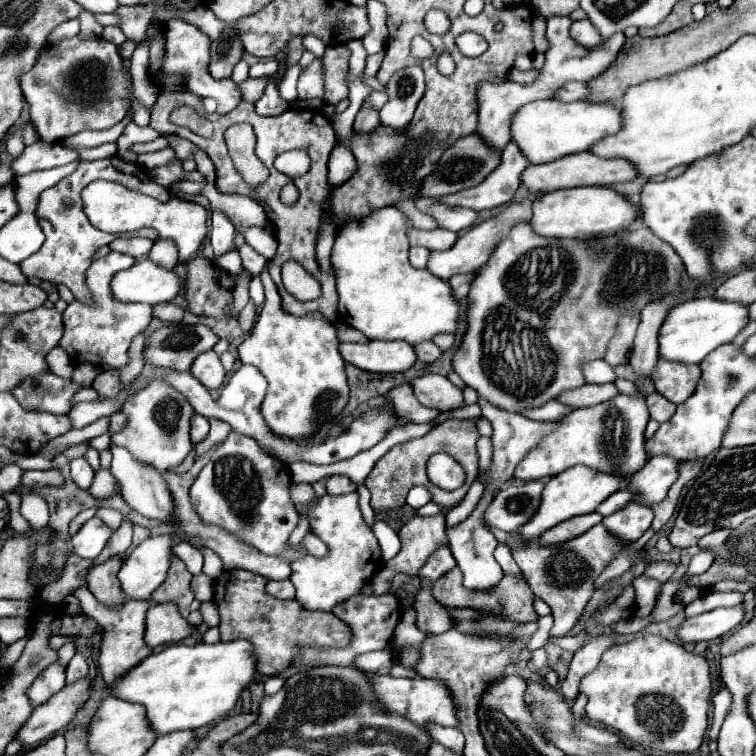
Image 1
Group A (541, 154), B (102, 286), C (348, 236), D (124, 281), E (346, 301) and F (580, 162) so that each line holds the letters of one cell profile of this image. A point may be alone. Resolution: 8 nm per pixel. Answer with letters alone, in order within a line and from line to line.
A
B
C E
D
F

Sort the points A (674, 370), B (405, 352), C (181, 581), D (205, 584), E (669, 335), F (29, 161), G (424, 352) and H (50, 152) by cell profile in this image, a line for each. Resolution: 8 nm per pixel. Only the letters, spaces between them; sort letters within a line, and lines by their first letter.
A
B
C
D
E
F H
G

